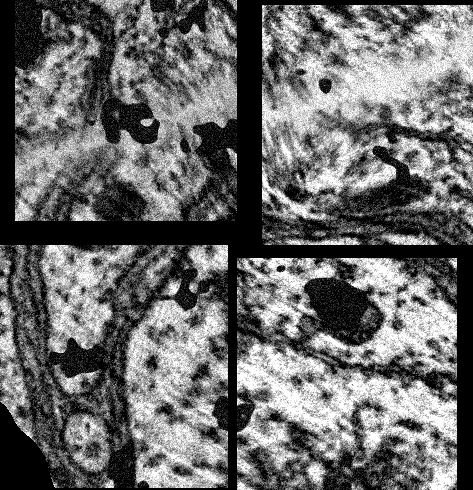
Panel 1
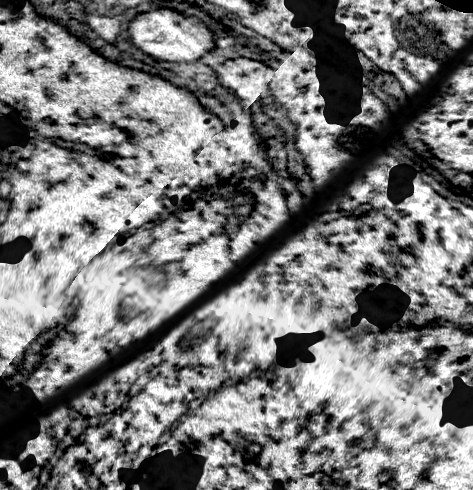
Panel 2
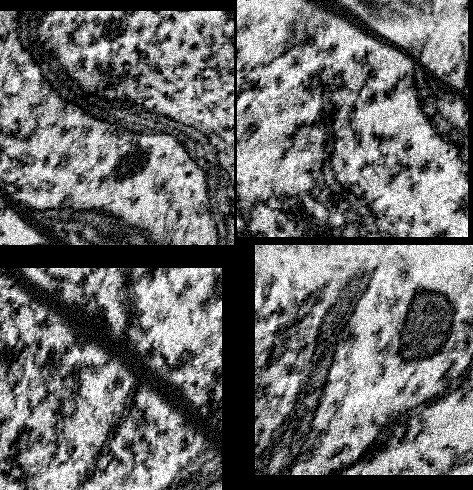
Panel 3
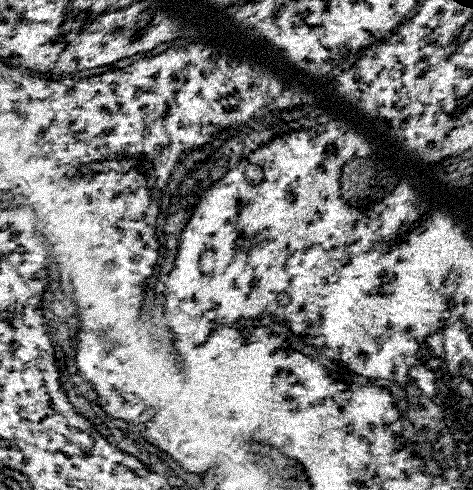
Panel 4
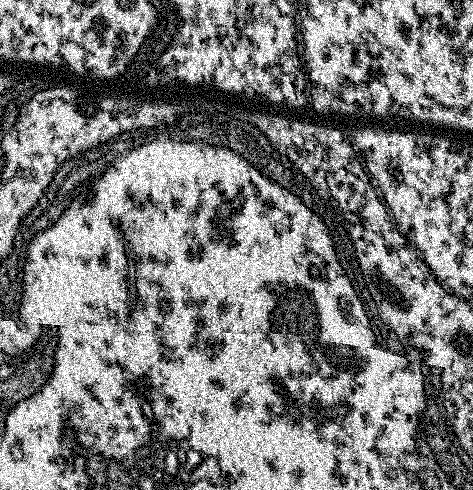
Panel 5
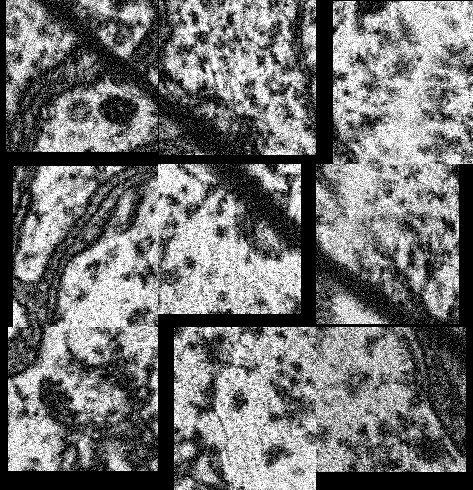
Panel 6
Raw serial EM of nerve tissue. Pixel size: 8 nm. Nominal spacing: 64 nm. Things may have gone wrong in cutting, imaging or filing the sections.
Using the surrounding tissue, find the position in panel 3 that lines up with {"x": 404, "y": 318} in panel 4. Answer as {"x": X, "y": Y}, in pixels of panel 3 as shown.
{"x": 265, "y": 165}

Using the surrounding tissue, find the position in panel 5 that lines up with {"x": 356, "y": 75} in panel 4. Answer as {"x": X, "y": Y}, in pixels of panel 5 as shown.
{"x": 459, "y": 314}

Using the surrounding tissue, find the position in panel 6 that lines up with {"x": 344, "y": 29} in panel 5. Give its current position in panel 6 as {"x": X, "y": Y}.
{"x": 366, "y": 39}

